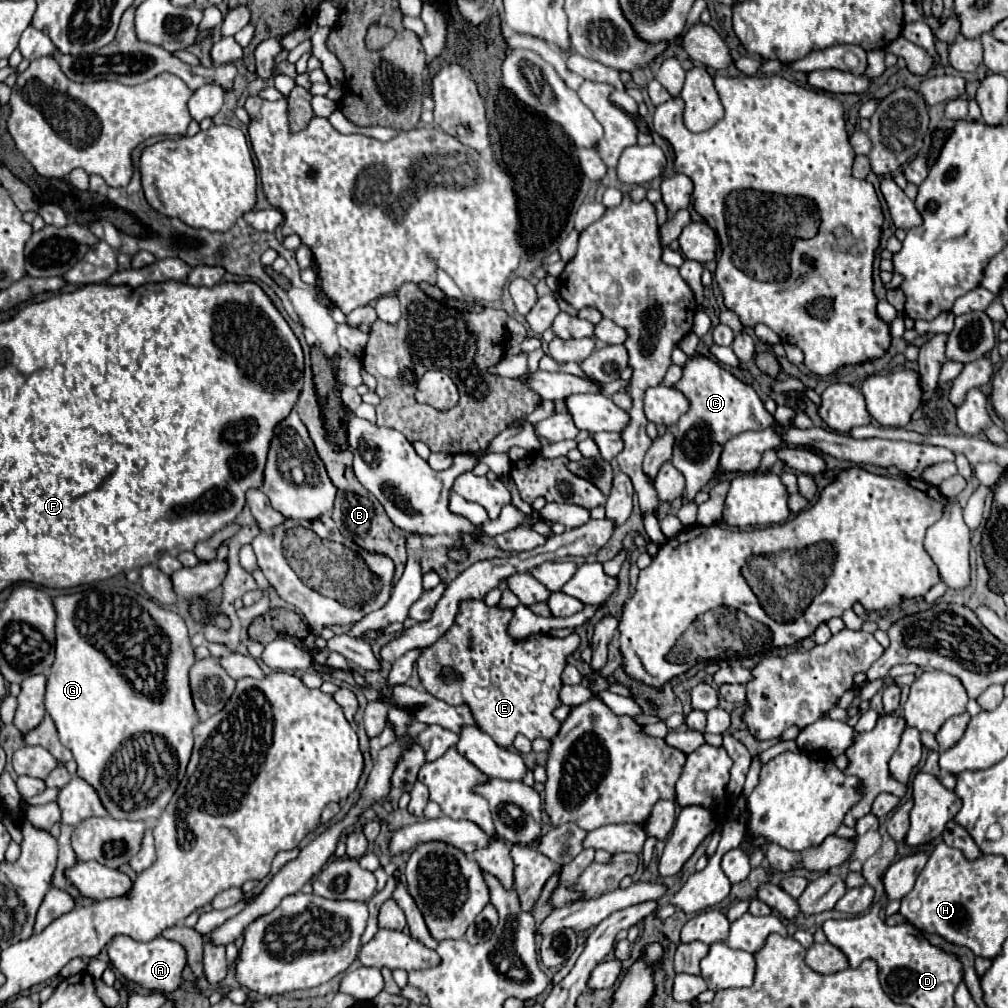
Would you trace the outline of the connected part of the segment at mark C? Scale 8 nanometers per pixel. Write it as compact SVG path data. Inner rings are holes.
M695 353L687 359L687 363L683 365L683 377L675 387L689 399L689 411L681 415L677 423L671 459L671 463L683 473L687 481L685 496L688 501L682 505L677 517L683 526L688 526L696 523L698 506L694 502L695 496L719 471L717 463L723 443L743 431L761 431L775 427L775 417L763 407L763 401L753 391L753 387L745 385L727 369L719 367L713 359L701 353Z

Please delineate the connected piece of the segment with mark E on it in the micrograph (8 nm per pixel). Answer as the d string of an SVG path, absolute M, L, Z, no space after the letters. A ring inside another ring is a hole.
M465 601L453 627L417 659L425 691L449 705L467 705L477 727L491 735L499 747L511 747L517 735L525 735L529 741L537 737L553 739L557 735L561 723L553 717L553 711L561 705L561 673L567 657L579 647L577 633L563 639L545 633L533 633L523 641L515 639L507 633L511 619L511 609L487 607L483 601ZM445 667L455 671L455 681L447 683L443 679Z

